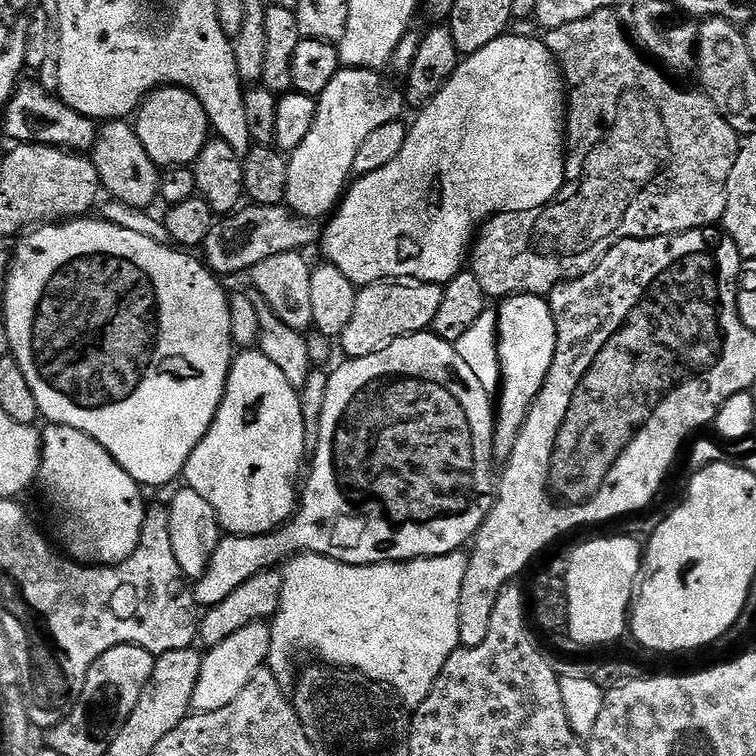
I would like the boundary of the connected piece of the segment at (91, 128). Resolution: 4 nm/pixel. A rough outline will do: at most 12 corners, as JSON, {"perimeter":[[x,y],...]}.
{"perimeter":[[36,78],[3,109],[16,144],[87,153],[97,121]]}

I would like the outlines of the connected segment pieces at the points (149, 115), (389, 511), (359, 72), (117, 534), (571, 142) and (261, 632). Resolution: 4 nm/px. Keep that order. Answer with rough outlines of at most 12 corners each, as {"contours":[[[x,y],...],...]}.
{"contours":[[[158,88],[134,127],[161,169],[192,166],[210,139],[193,92]],[[416,330],[331,369],[291,521],[221,538],[268,560],[461,551],[494,499],[494,404]],[[341,67],[288,160],[284,198],[316,222],[337,207],[354,158],[403,117],[403,91]],[[48,424],[39,487],[63,551],[125,564],[146,503],[101,444]],[[603,8],[547,29],[564,185],[479,225],[484,295],[719,225],[741,137]],[[267,623],[203,653],[192,706],[222,710],[265,667]]]}

